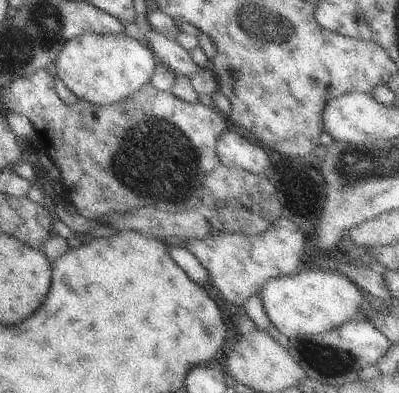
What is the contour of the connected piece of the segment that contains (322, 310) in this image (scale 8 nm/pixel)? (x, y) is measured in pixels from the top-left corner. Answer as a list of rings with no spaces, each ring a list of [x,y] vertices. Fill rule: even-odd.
[[[308,267],[292,276],[268,280],[261,294],[273,329],[288,338],[323,335],[354,321],[361,314],[365,293],[345,275]]]

